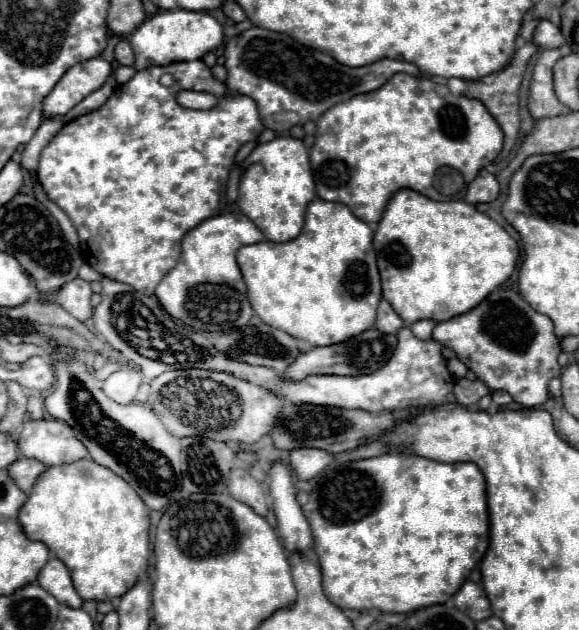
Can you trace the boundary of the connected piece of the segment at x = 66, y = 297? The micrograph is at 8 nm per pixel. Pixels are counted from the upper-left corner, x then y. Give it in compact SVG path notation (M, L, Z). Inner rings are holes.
M75 278L71 280L69 284L65 284L57 294L55 294L55 302L65 308L71 316L75 316L77 320L85 322L91 318L91 304L89 304L89 298L91 298L91 286L89 282L81 280L81 278Z

